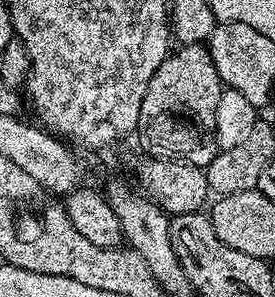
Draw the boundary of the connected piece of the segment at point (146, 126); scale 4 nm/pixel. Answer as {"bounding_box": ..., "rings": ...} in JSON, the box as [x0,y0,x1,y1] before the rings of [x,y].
{"bounding_box":[137,45,223,167],"rings":[[[179,45],[167,54],[152,80],[148,80],[148,92],[144,92],[144,104],[140,104],[137,137],[142,137],[153,157],[181,158],[195,166],[206,167],[219,151],[214,129],[216,104],[220,104],[223,89],[216,64],[212,64],[206,46]]]}

